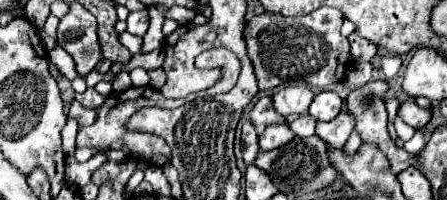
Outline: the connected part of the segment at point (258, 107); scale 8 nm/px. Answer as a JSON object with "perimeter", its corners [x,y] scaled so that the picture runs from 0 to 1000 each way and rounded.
{"perimeter":[[[591,475],[573,505],[573,525],[564,535],[559,555],[559,605],[568,615],[568,635],[577,645],[577,665],[600,635],[600,625],[613,625],[613,615],[635,615],[635,585],[626,585],[613,535],[609,535],[609,495],[604,475]]]}

